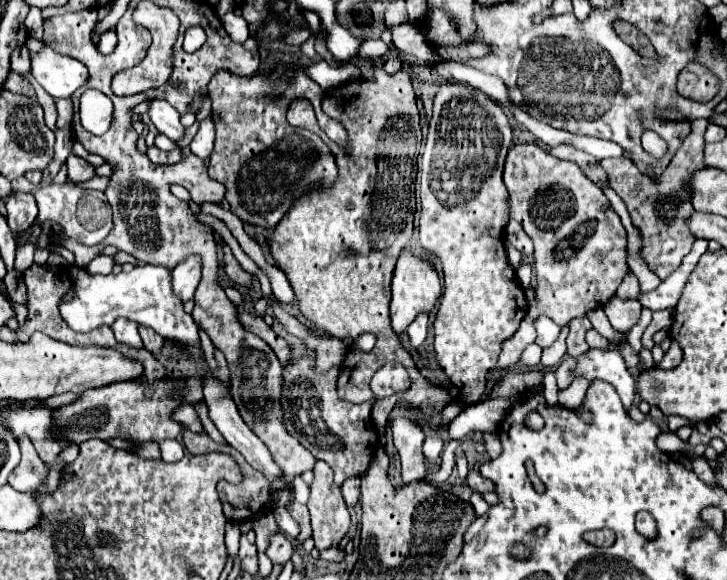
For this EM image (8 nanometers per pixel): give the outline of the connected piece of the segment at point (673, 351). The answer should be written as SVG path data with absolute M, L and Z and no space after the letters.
M672 340L672 346L670 346L670 348L668 348L668 352L664 354L664 358L662 358L662 362L658 364L658 368L660 368L660 370L676 368L676 366L680 364L680 360L682 360L682 350L680 350L678 342L676 342L676 340Z

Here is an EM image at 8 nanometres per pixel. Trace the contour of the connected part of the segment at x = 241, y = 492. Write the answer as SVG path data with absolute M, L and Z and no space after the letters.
M246 460L242 462L242 468L244 480L240 480L240 484L230 484L226 480L218 482L218 494L226 518L234 522L250 518L256 510L270 506L270 486L266 484L266 478L260 476L260 472L256 472Z

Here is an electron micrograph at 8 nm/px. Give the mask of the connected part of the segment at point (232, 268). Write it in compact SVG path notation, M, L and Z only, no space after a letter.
M224 244L223 252L223 268L229 278L238 284L252 288L252 275L242 269L228 245Z

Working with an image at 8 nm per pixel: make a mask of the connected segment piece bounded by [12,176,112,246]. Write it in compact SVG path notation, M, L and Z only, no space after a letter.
M24 176L12 180L12 192L28 192L34 196L38 210L40 210L40 222L56 222L64 228L64 232L86 244L86 246L94 246L100 244L100 240L104 240L108 236L108 232L112 230L112 208L106 202L104 192L96 192L96 190L82 190L76 182L64 182L64 184L48 184L48 186L34 186L30 184Z

